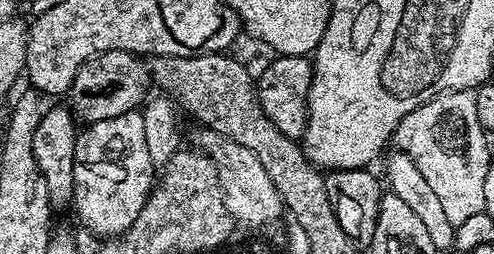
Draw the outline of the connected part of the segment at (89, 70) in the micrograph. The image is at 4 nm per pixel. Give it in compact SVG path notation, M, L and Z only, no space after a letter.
M111 50L82 64L78 76L72 82L70 109L84 124L110 120L131 110L140 110L149 97L148 89L153 89L153 86L149 63L143 57L125 50Z

